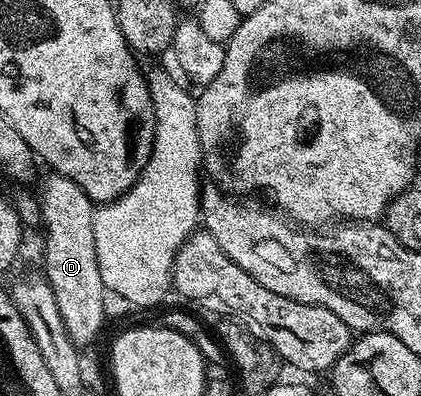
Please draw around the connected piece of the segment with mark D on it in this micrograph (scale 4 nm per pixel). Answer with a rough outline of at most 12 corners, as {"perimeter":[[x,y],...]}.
{"perimeter":[[53,171],[36,185],[44,276],[75,345],[98,337],[95,202]]}

